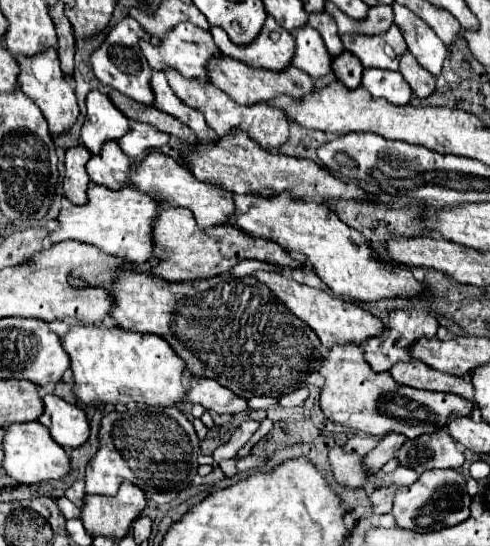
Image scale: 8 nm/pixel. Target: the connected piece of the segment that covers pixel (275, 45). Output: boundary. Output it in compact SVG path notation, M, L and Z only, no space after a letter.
M271 17L263 25L259 39L245 47L235 47L221 27L211 27L211 35L225 57L237 59L257 69L285 71L295 55L295 39L289 31L283 31L283 27L279 27Z

